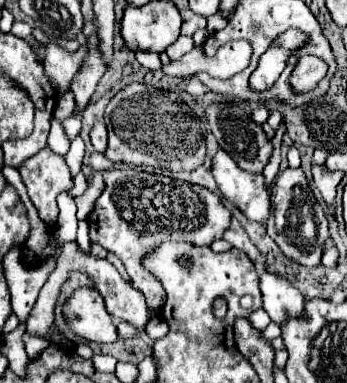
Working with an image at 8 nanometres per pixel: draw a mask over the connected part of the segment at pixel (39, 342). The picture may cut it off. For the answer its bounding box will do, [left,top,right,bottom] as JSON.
[22,334,50,358]

